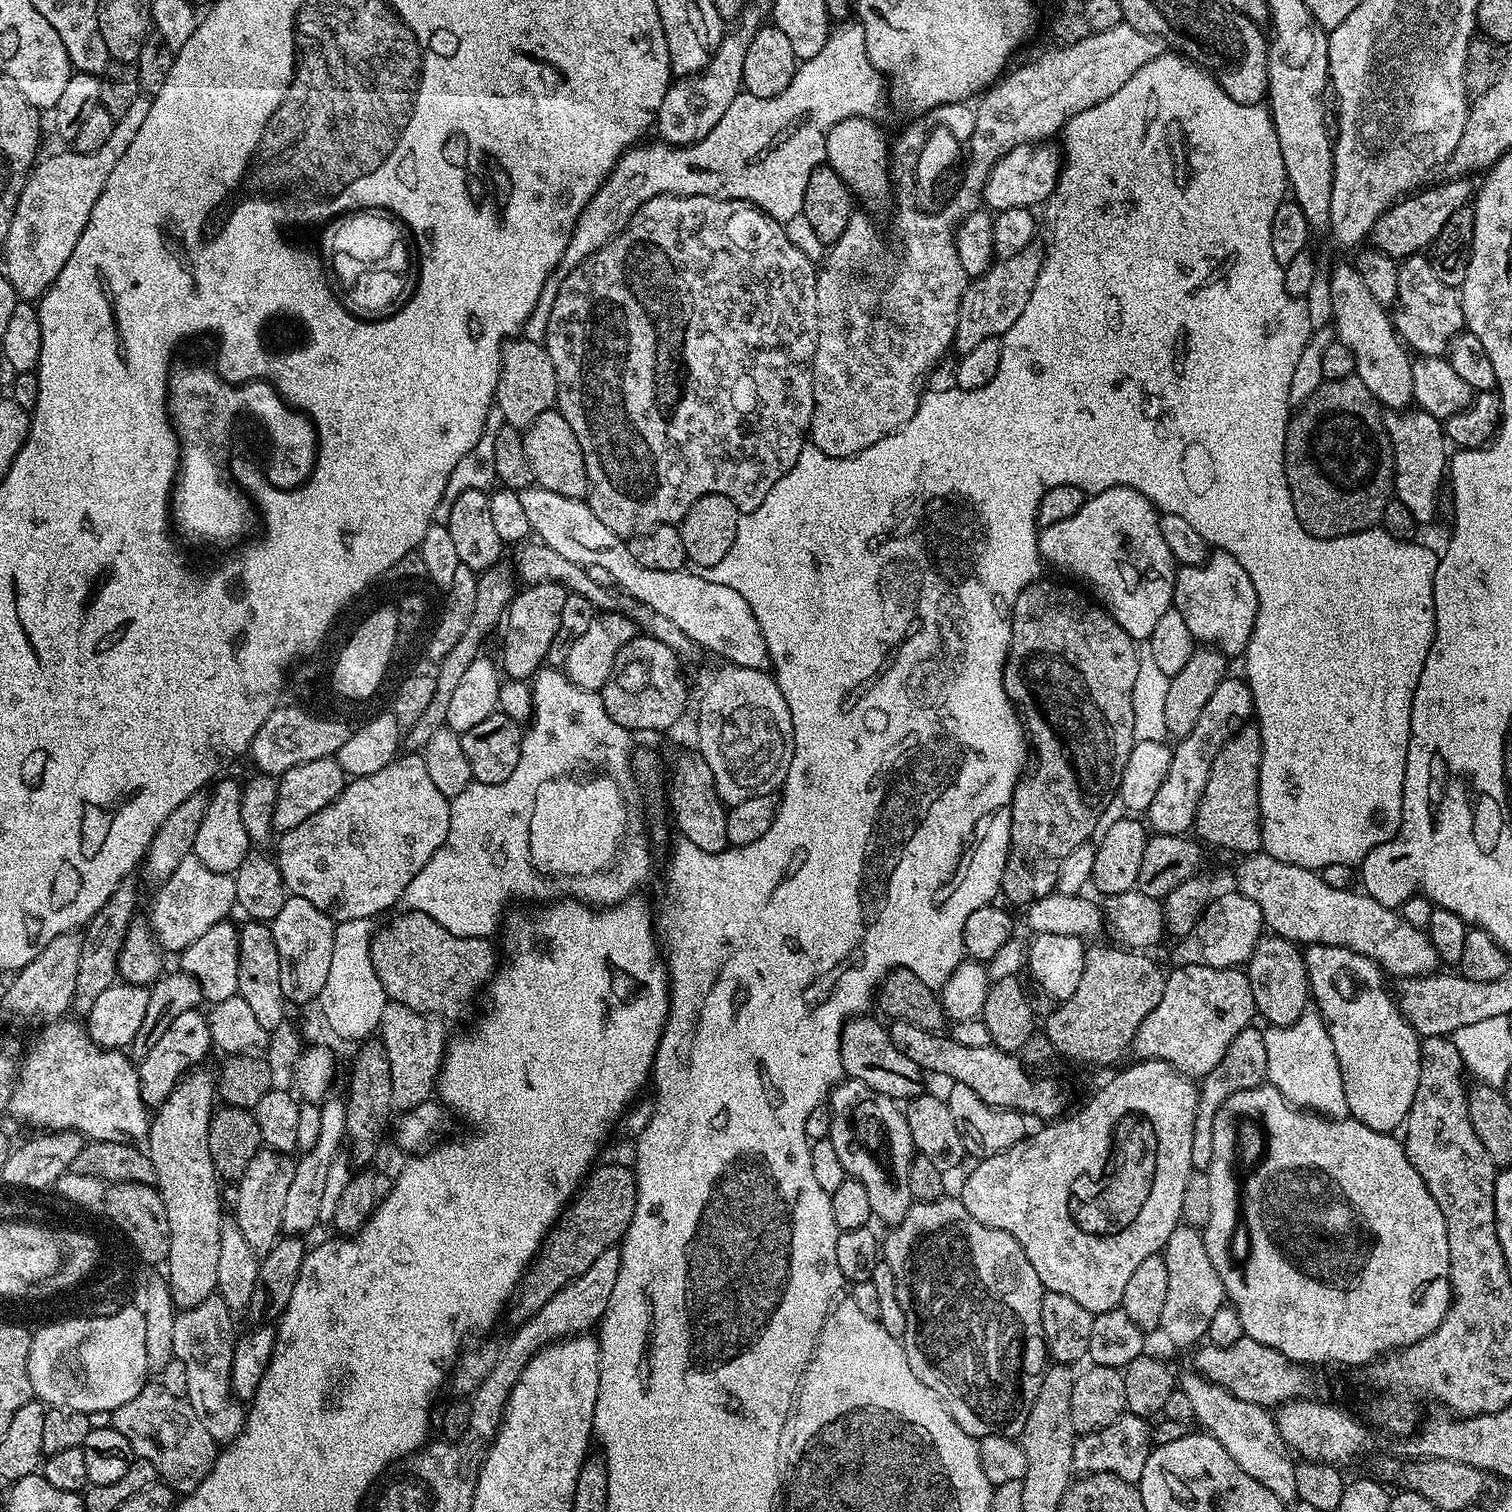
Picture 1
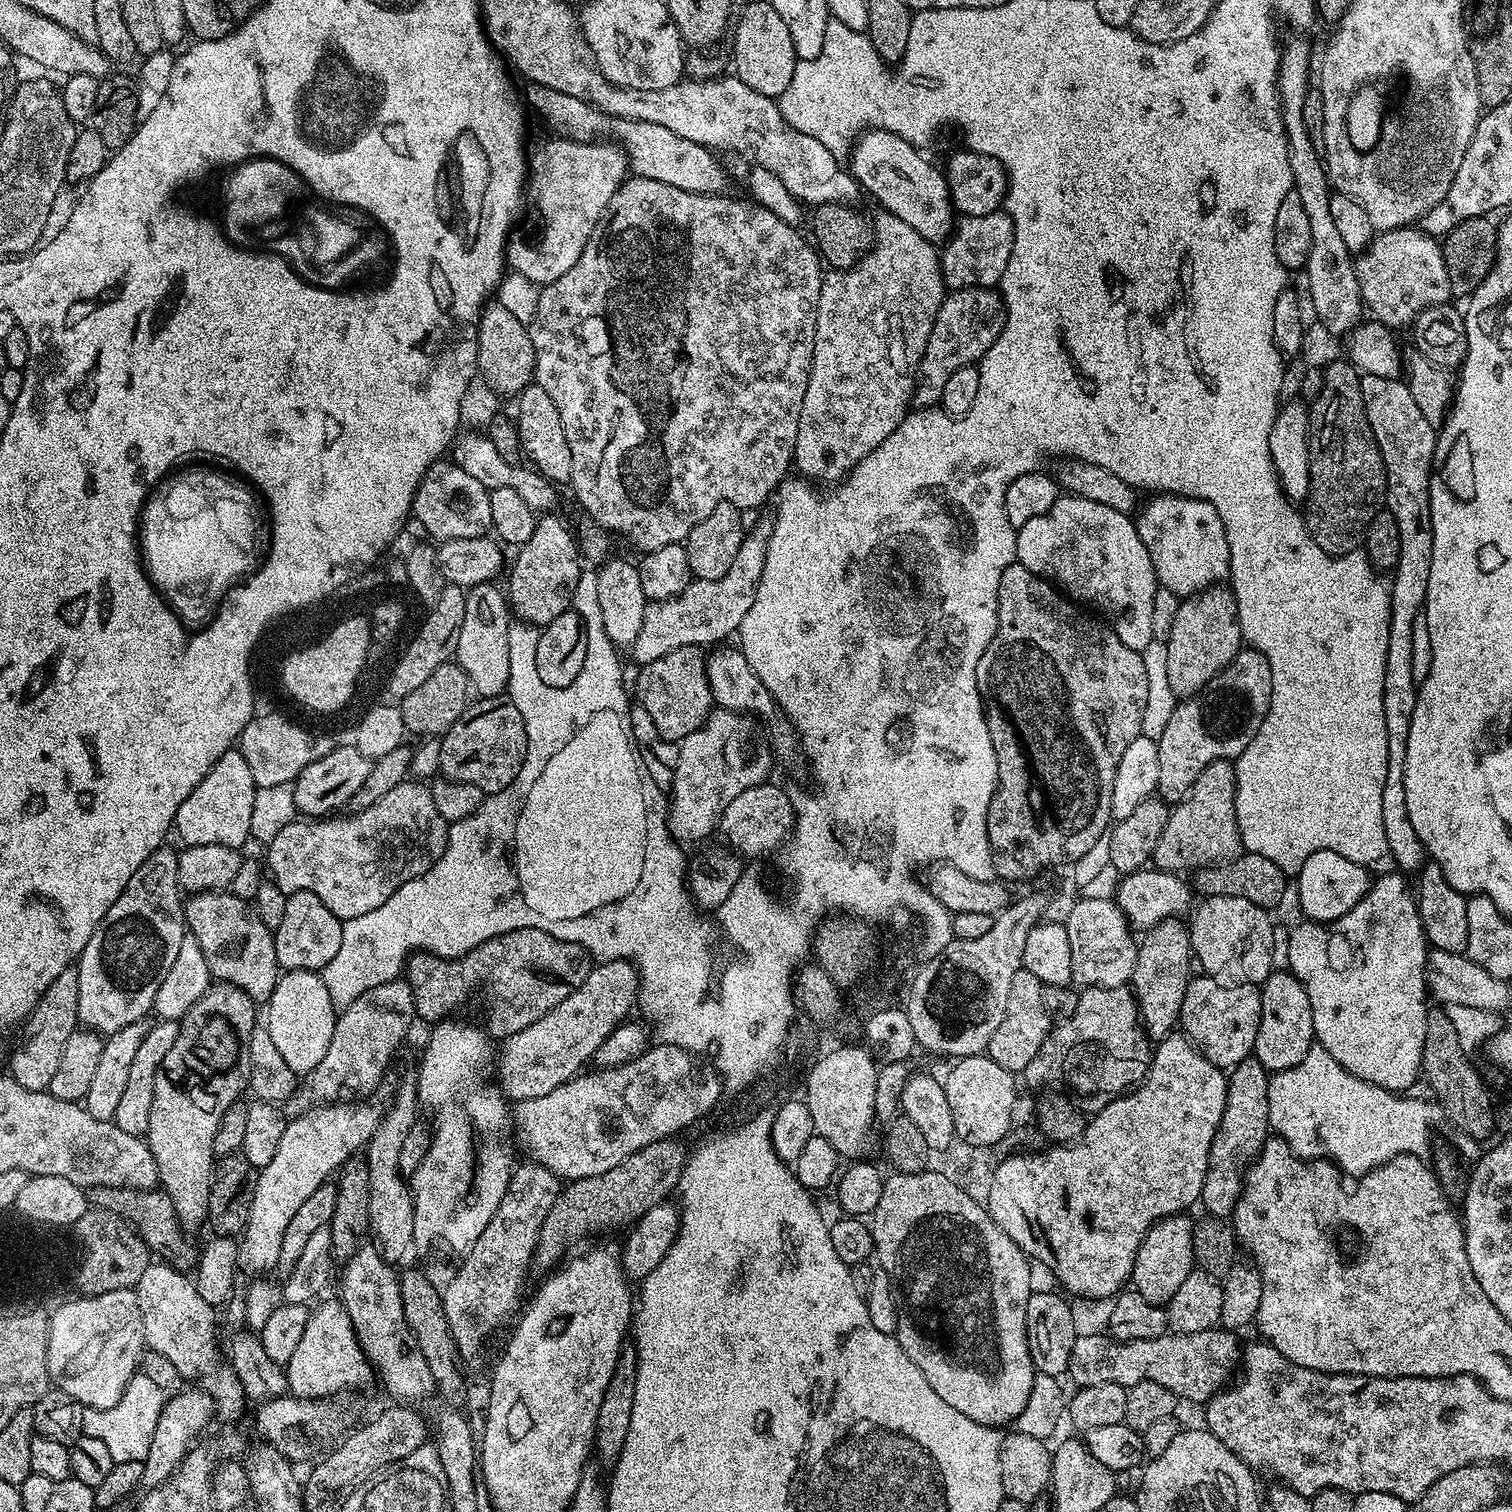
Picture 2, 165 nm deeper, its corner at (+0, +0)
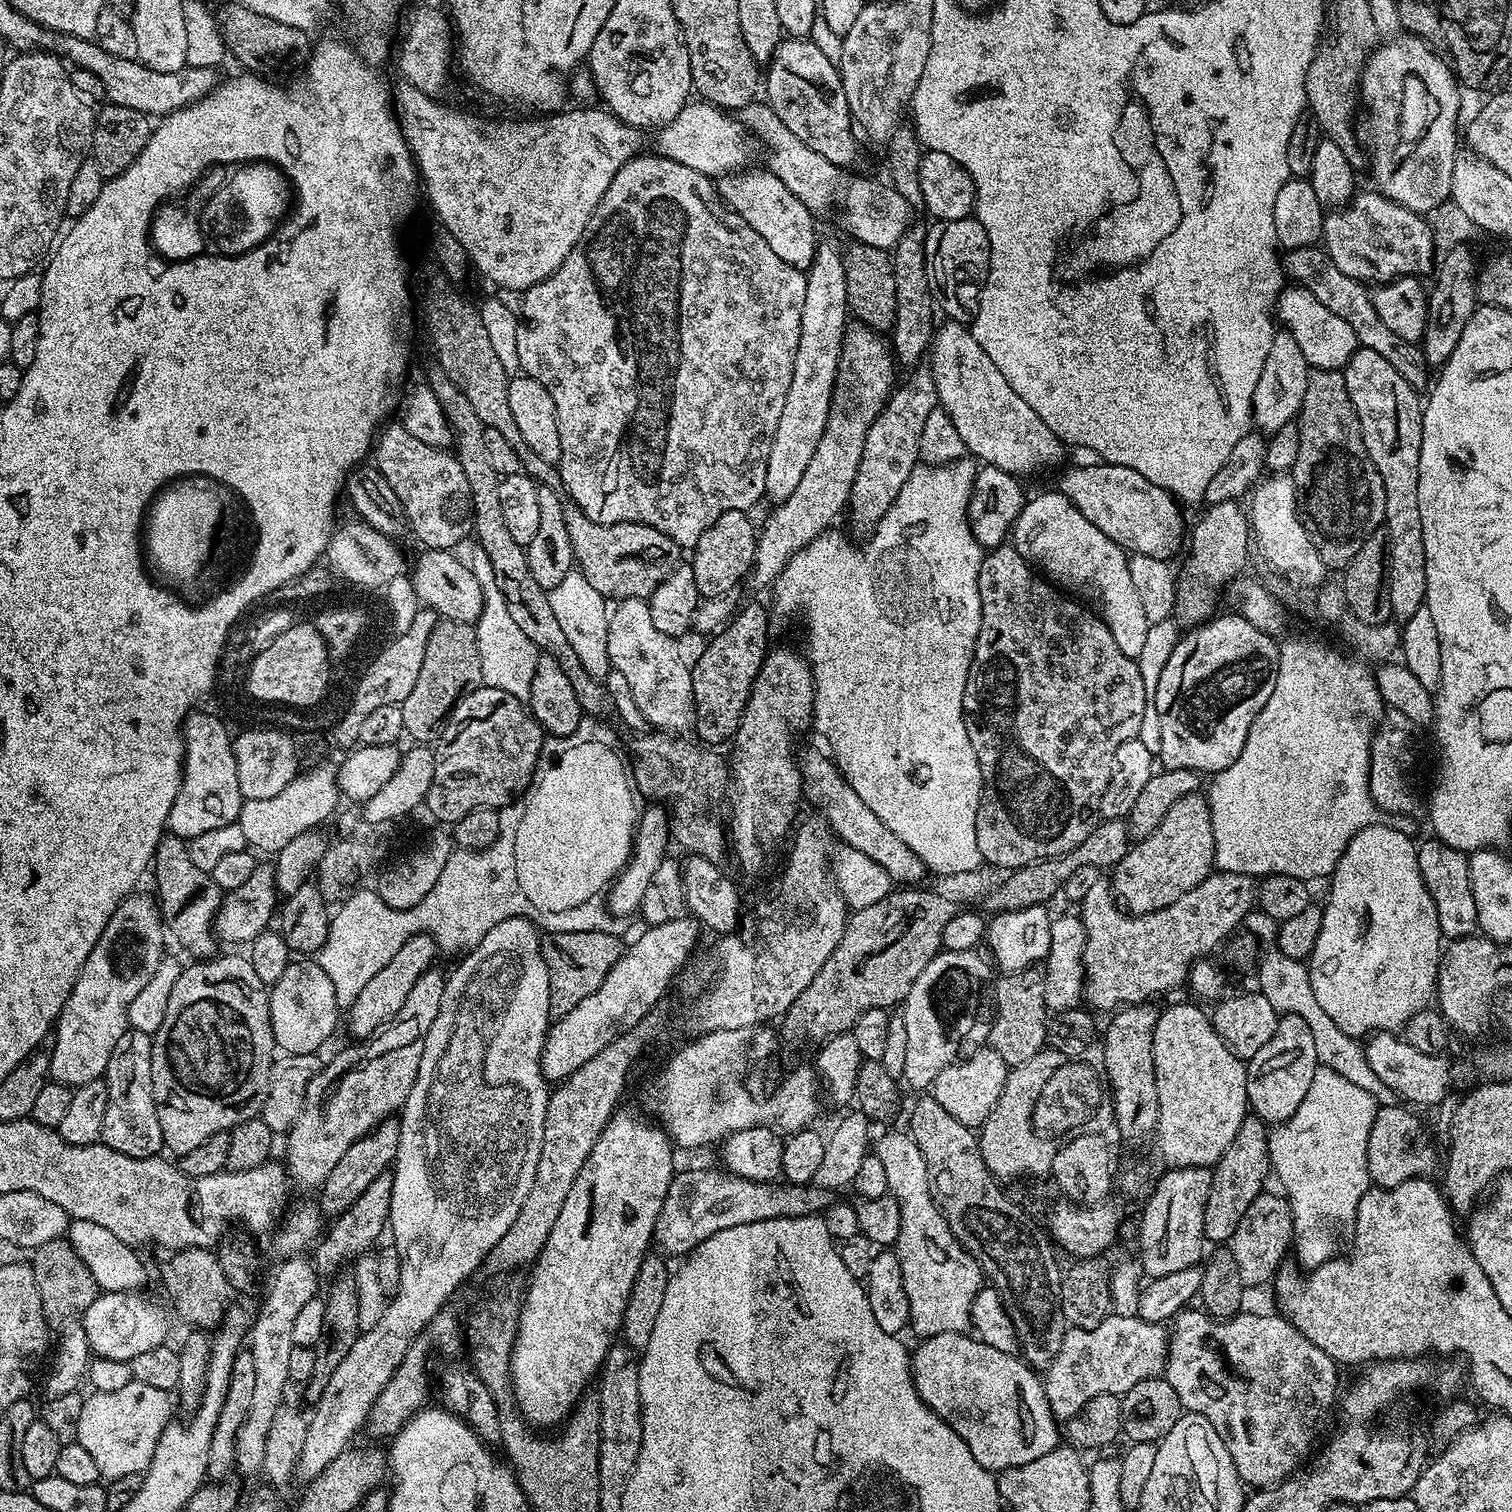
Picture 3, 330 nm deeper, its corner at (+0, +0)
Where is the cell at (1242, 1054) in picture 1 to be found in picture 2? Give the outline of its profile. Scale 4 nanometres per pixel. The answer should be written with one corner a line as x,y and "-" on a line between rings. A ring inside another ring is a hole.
1254,1058
1240,1063
1227,1073
1228,1094
1226,1110
1222,1112
1222,1122
1214,1136
1210,1148
1210,1162
1206,1170
1206,1182
1202,1186
1199,1203
1204,1204
1204,1212
1210,1216
1231,1217
1238,1198
1244,1189
1244,1177
1250,1161
1259,1156
1260,1148
1270,1136
1270,1094
1268,1081
1270,1074

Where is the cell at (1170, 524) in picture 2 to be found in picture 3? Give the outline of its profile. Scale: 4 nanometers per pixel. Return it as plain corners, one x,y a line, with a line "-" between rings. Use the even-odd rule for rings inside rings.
1092,463
1096,464
1084,464
1081,468
1065,467
1059,473
1058,490
1061,494
1070,498
1074,506
1078,506
1078,510
1082,510
1082,514
1090,518
1102,534
1106,534
1106,538
1118,542
1129,553
1171,561
1180,539
1186,536
1184,516
1180,513
1181,501
1162,490
1162,486
1154,486
1150,478
1142,478
1138,470
1130,470
1130,466

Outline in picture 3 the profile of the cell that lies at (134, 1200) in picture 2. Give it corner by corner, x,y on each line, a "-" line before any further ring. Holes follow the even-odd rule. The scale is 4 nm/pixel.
181,1248
173,1251
164,1264
164,1288
176,1312
193,1329
212,1330
224,1319
230,1307
230,1289
215,1251
207,1248

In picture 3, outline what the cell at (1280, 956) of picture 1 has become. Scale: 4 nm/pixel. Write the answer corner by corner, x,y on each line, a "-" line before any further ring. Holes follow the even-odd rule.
1298,1014
1281,1015
1276,1022
1274,1038
1270,1038
1270,1042
1266,1042
1254,1058
1246,1061
1248,1107
1265,1124
1283,1124
1292,1117
1294,1110
1298,1110
1298,1106
1302,1106
1302,1098
1306,1098
1306,1090
1310,1090
1310,1082
1318,1067
1313,1037
1314,1034

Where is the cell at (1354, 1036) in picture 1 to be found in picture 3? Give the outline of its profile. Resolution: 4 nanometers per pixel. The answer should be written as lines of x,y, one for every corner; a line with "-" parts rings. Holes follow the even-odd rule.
1377,822
1358,830
1348,840
1342,858
1332,871
1328,901
1322,904
1324,917
1312,952
1306,961
1314,997
1342,1034
1364,1038
1381,1030
1400,1030
1414,1014
1433,1003
1436,975
1440,972
1442,937
1434,898
1422,882
1418,870
1417,845
1399,827
1387,828

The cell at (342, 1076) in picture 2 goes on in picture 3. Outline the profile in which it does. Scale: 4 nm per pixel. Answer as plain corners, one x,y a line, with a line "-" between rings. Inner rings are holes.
421,934
407,940
402,950
398,950
398,954
394,954
394,958
390,958
390,962
386,962
386,966
382,966
382,970
378,970
378,974
374,974
366,986
362,986
358,998
354,998
354,1002
346,1009
349,1030
359,1038
367,1038
380,1031
394,1018
394,1014
398,1014
398,1010
402,1010
414,982
418,982
418,978
422,978
422,974
433,967
432,959
435,956
438,956
438,949
431,936

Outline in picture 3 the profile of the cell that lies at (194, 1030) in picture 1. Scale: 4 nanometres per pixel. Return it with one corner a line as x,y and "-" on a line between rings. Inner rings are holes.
129,1027
118,1038
114,1054
103,1074
108,1091
106,1116
102,1118
100,1140
106,1146
118,1150
118,1154
130,1154
130,1158
146,1158
161,1155
164,1148
162,1126
158,1126
158,1114
154,1106
154,1086
150,1074
152,1057
152,1036
142,1030

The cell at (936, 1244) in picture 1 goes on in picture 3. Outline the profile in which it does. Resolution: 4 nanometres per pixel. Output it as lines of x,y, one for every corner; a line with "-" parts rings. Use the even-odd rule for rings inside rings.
901,1130
886,1133
880,1141
877,1139
874,1155
881,1160
889,1193
902,1210
902,1230
894,1251
902,1266
902,1282
910,1302
911,1331
916,1331
920,1338
943,1332
967,1333
972,1303
985,1283
984,1272
950,1230
936,1202
922,1150
918,1150
912,1135

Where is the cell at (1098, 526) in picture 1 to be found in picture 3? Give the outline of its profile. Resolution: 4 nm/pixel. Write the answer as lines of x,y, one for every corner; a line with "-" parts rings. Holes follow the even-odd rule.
1059,490
1040,492
1033,500
1031,497
1018,514
1016,525
1010,533
1010,540
1018,550
1018,554
1022,554
1022,558
1028,561
1033,569
1039,570
1045,577
1050,578
1053,585
1079,598
1106,622
1122,654
1139,658
1146,642
1149,623
1146,610
1142,610
1142,598
1138,598
1138,586
1134,586
1130,578
1129,553
1121,548
1118,542
1106,538
1106,534
1102,534
1102,530
1098,530
1098,526
1094,526
1094,522
1090,522
1090,518
1086,518
1070,498
1063,496

